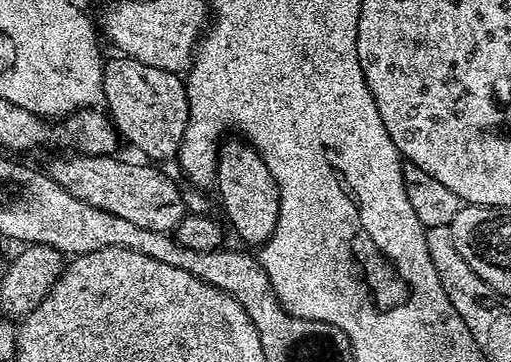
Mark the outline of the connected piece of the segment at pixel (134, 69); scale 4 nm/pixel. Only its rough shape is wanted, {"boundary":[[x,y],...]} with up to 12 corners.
{"boundary":[[124,55],[104,62],[103,105],[153,163],[181,152],[185,82]]}

